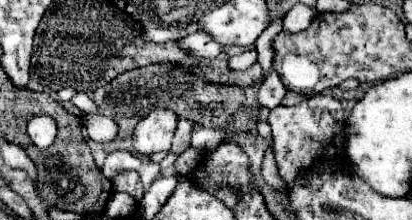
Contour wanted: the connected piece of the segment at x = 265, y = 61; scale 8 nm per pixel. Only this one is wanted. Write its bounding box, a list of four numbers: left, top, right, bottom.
[256,18,282,74]

